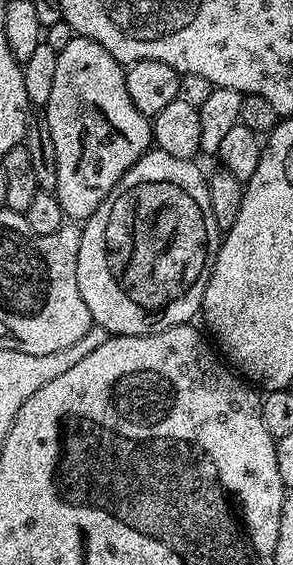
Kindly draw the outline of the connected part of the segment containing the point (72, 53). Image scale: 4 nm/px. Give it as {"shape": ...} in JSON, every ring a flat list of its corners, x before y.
{"shape":[[75,35,68,47,58,50,56,80,44,106,44,116,56,153,56,192,63,214,85,222,100,207,119,179,151,148,152,121,138,110,126,90,126,69,100,43]]}

